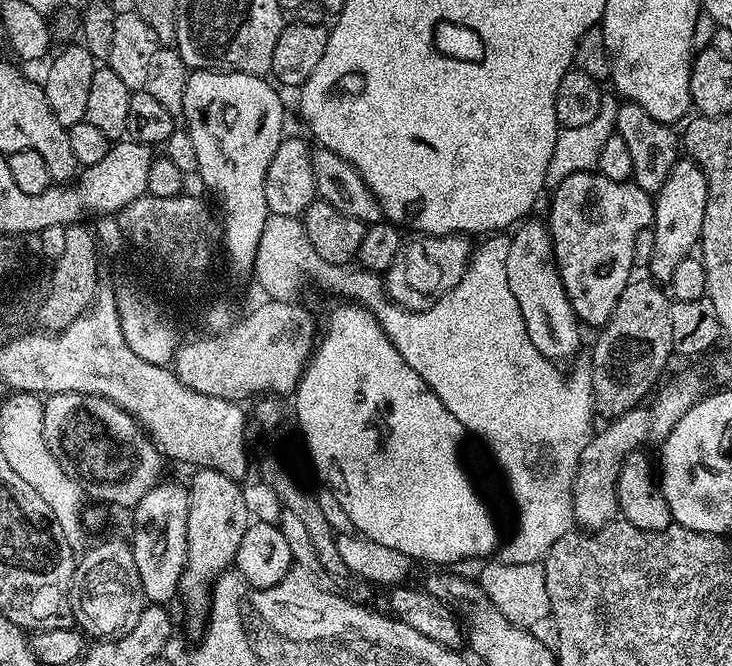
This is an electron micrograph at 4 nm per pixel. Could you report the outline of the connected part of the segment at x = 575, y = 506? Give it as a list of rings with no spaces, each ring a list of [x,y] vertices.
[[[637,406],[628,412],[623,412],[621,416],[609,419],[604,429],[597,431],[593,435],[592,441],[582,450],[580,461],[576,467],[576,477],[572,483],[572,518],[581,529],[595,530],[606,526],[610,521],[617,519],[618,505],[616,503],[616,483],[622,462],[630,452],[635,452],[641,447],[640,444],[645,439],[649,439],[652,430],[652,414],[647,407]]]

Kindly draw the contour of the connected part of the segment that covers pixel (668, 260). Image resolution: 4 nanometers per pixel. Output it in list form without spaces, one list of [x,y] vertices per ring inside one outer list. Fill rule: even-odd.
[[[691,158],[677,159],[662,190],[654,194],[654,254],[647,267],[651,279],[667,282],[673,277],[678,262],[682,262],[684,256],[693,255],[694,249],[700,243],[702,218],[706,218],[707,197],[706,178],[700,167]]]

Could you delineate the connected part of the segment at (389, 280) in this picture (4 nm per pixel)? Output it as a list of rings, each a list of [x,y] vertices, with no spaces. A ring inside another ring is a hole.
[[[412,234],[401,243],[398,255],[394,258],[394,262],[390,262],[390,270],[383,273],[384,292],[389,300],[393,300],[398,306],[402,306],[411,312],[424,312],[430,306],[434,306],[439,302],[447,292],[454,286],[458,286],[458,282],[462,278],[462,274],[466,274],[468,269],[468,261],[472,259],[474,244],[471,244],[469,237],[464,234],[454,236],[426,236],[423,234]]]

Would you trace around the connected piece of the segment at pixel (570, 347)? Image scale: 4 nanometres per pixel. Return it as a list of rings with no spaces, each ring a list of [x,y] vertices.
[[[508,256],[506,258],[506,282],[510,282],[510,290],[518,302],[518,310],[522,310],[522,322],[526,322],[526,334],[530,334],[530,340],[534,346],[548,360],[563,362],[567,356],[572,356],[580,348],[581,321],[576,319],[576,311],[572,309],[570,298],[562,286],[560,268],[556,265],[554,256],[536,256],[532,262],[532,256]]]

